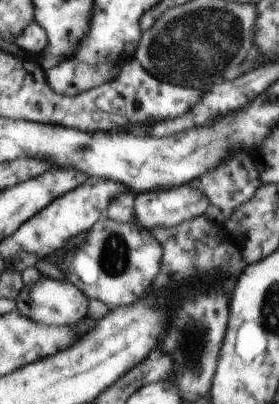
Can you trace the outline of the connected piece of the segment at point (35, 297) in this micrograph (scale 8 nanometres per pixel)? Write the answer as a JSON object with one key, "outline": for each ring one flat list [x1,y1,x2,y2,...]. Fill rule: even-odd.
{"outline":[[43,276,38,282,23,286,16,296,17,310,25,317,31,318,40,324,48,326,76,325,86,318,89,300,86,293,78,285,72,284,70,280,58,280]]}

